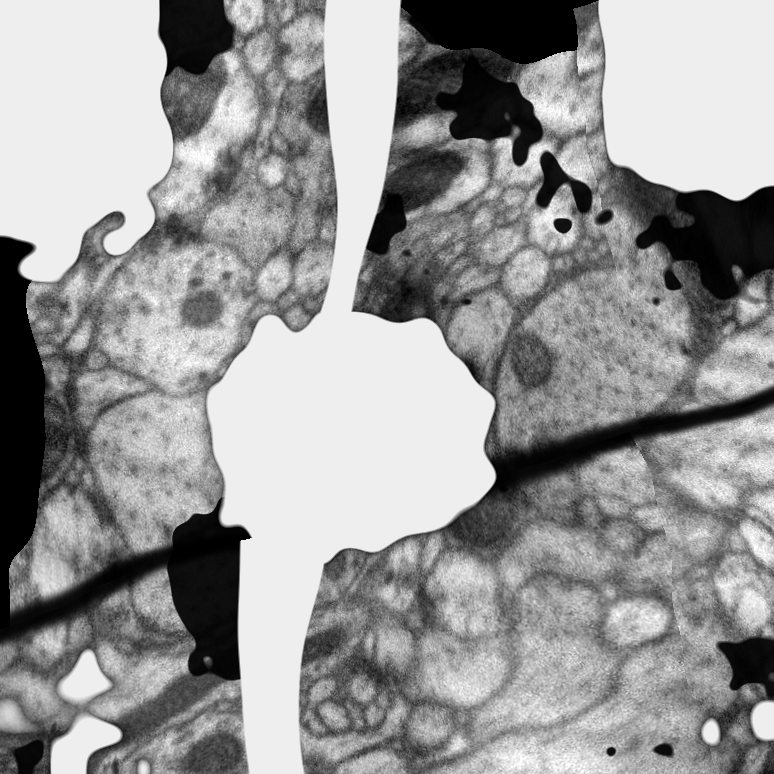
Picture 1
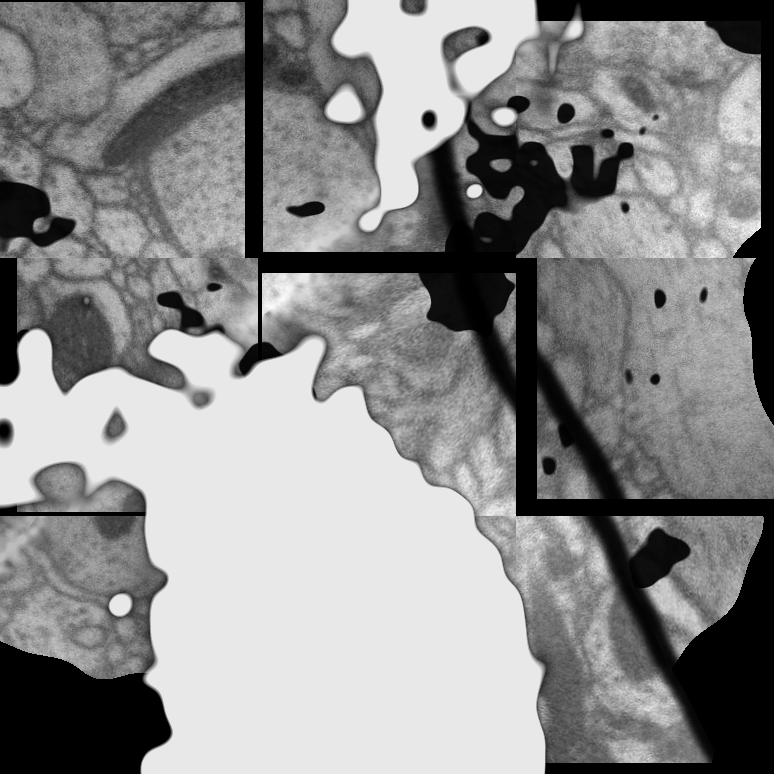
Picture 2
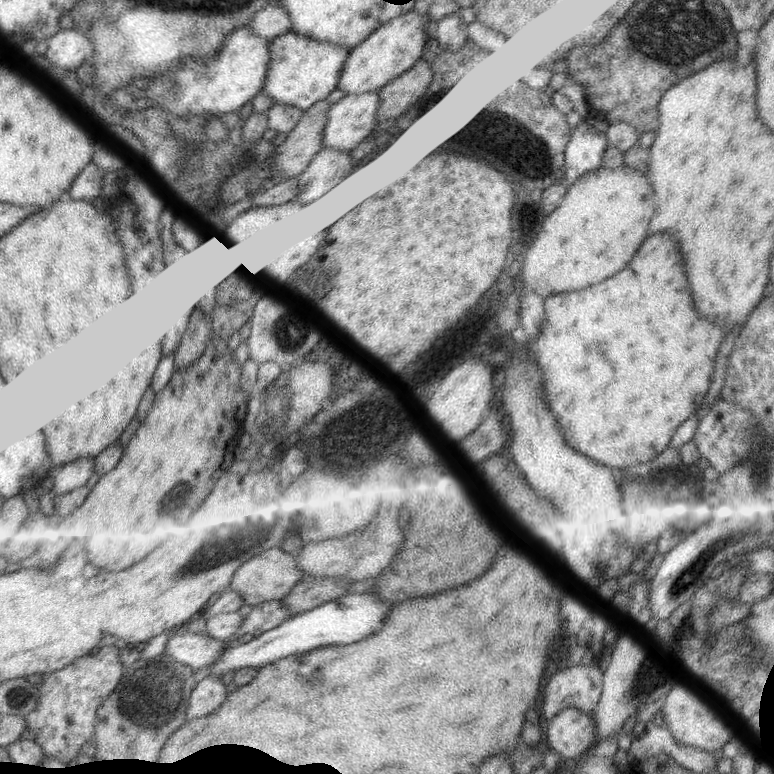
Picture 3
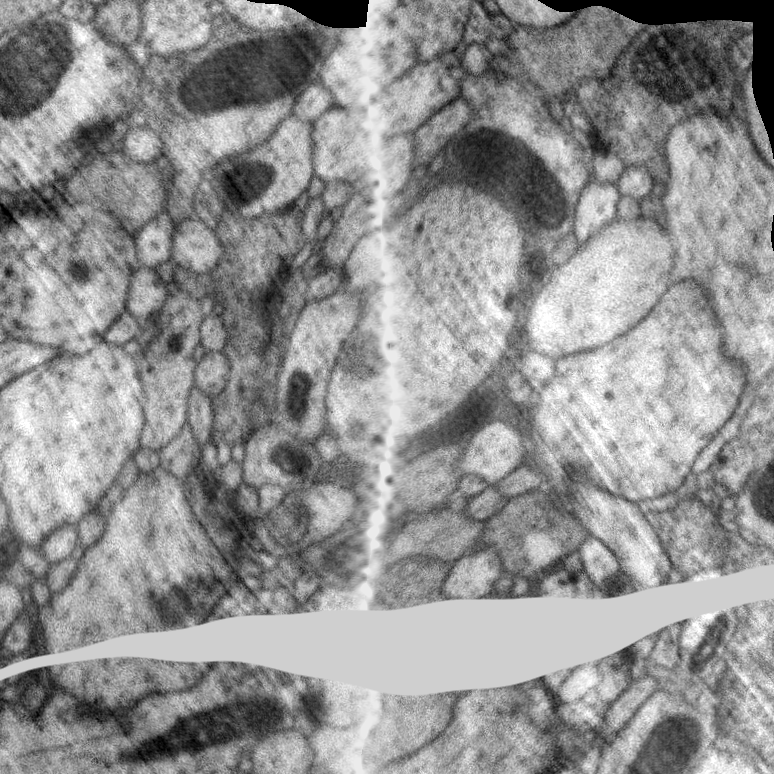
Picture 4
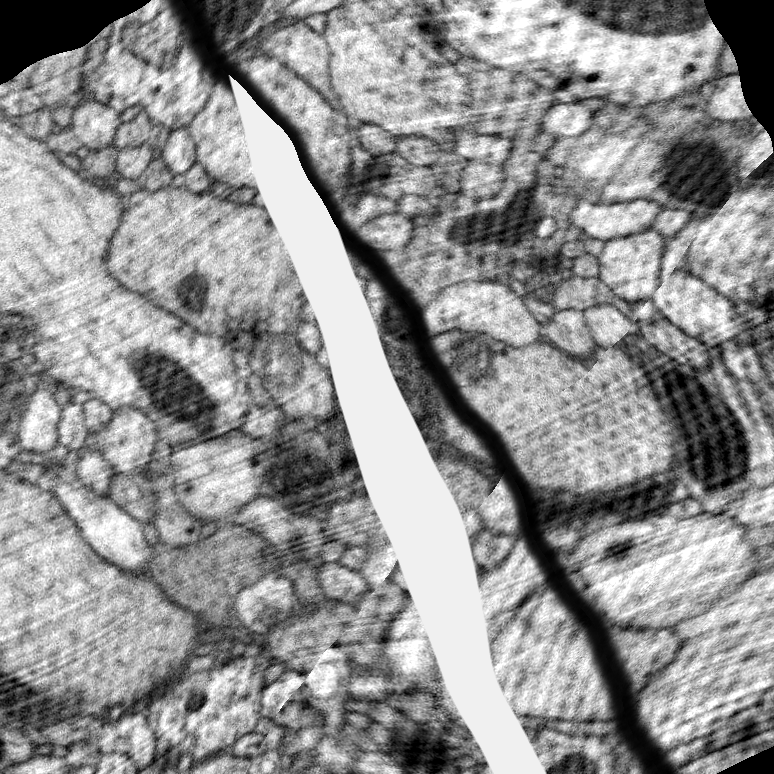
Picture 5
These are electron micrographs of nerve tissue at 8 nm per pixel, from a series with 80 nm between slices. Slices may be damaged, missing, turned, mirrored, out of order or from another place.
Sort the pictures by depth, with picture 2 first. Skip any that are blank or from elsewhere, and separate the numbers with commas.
2, 1, 4, 3, 5

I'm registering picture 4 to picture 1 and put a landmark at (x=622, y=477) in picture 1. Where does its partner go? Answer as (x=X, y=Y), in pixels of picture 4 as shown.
(x=478, y=461)

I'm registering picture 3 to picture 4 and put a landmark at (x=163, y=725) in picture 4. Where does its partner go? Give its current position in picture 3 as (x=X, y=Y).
(x=157, y=576)

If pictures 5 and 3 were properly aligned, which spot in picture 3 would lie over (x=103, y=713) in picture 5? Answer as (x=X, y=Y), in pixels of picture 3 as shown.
(x=519, y=718)

